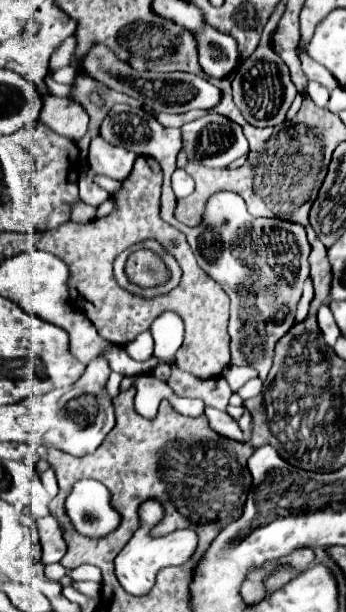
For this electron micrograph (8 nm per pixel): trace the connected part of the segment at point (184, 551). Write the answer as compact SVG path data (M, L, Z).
M149 499L144 501L145 505L149 505L149 514L146 515L142 511L142 505L138 507L138 515L140 515L140 527L138 531L132 535L132 539L126 543L124 551L120 551L120 555L116 557L116 577L122 583L122 587L132 593L132 595L146 595L154 581L156 581L156 573L162 567L168 565L184 565L186 561L190 561L190 557L194 555L196 547L198 547L198 535L190 529L182 529L182 531L174 531L166 537L152 537L150 529L154 523L160 523L164 516L164 510L158 501Z

